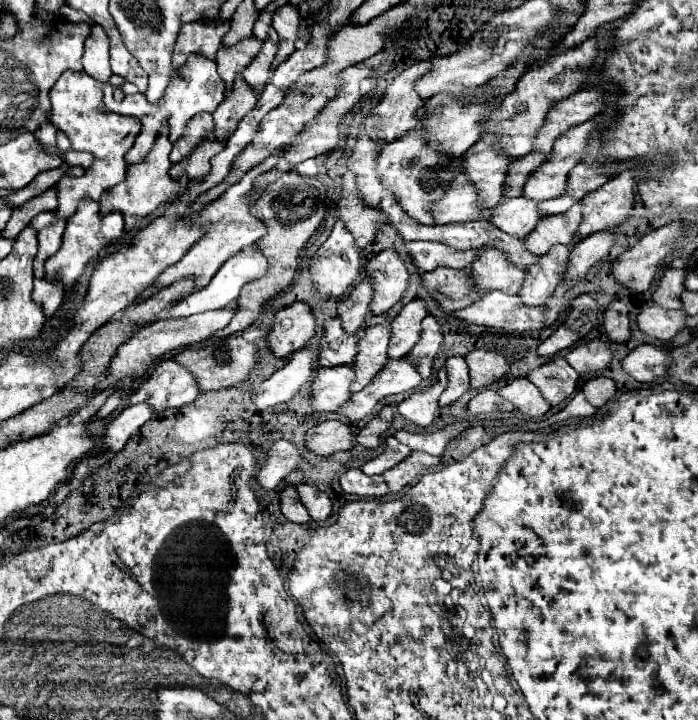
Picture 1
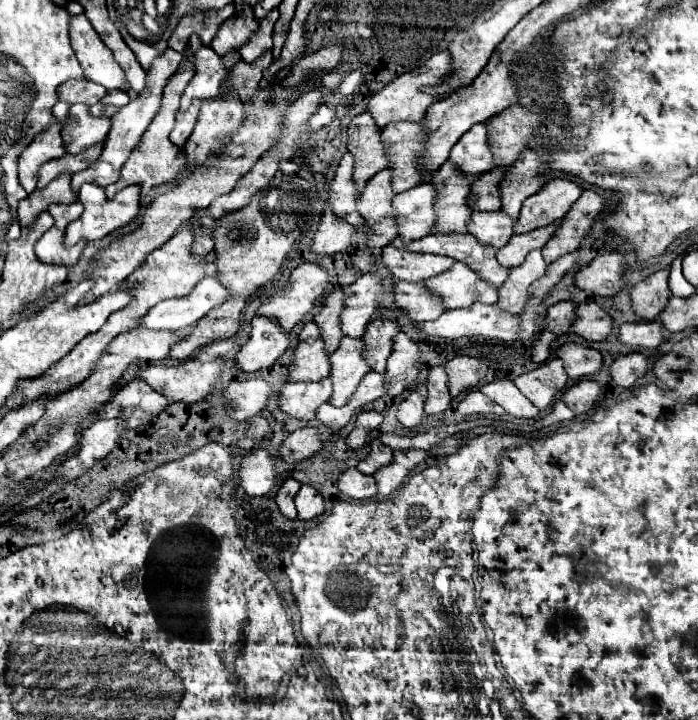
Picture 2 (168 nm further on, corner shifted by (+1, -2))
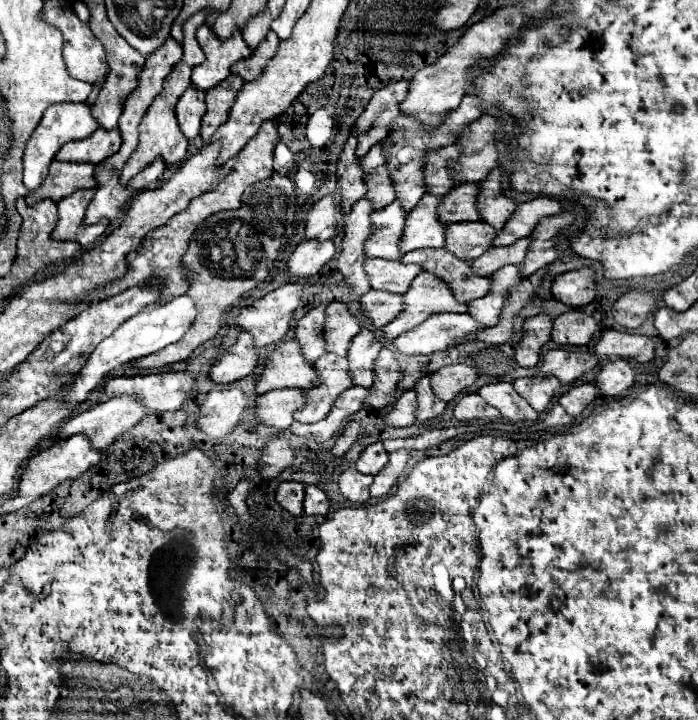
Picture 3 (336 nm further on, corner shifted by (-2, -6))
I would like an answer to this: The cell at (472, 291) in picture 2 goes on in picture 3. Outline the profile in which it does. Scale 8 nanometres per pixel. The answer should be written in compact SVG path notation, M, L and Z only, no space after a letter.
M420 273L412 281L410 289L404 293L404 309L392 323L382 327L382 337L386 341L392 341L396 335L420 325L428 315L444 311L466 313L466 309L466 303L458 303L452 291L448 291L448 285L440 283L436 275Z

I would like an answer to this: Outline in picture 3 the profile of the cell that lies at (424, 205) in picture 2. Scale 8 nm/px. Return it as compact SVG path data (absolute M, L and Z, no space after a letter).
M390 203L388 207L372 213L372 235L364 243L366 257L380 259L400 259L398 241L406 223L406 213L400 203Z

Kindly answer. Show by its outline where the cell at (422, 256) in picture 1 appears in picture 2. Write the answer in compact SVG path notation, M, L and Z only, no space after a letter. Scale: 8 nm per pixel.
M393 245L383 247L383 261L393 277L405 281L425 281L443 271L449 271L455 265L455 259L443 255L411 253L405 249L397 249Z

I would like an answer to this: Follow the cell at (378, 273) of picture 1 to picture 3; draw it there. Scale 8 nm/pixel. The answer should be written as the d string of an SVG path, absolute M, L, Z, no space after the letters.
M328 303L324 311L324 341L326 351L336 353L340 357L346 355L350 339L358 335L360 323L348 313L348 307L344 303Z

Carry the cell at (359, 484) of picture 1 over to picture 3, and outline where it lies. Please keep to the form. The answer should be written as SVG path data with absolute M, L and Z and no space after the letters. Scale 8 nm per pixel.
M354 467L346 469L338 477L340 493L346 499L350 499L352 503L366 503L370 499L370 491L368 491L370 485L372 485L372 475L364 475L364 473L356 471Z

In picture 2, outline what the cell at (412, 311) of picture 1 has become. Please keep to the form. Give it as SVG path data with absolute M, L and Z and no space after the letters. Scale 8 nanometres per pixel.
M375 319L369 323L363 339L369 343L369 365L375 371L385 371L387 359L393 351L393 337L401 331L401 325L391 319Z

